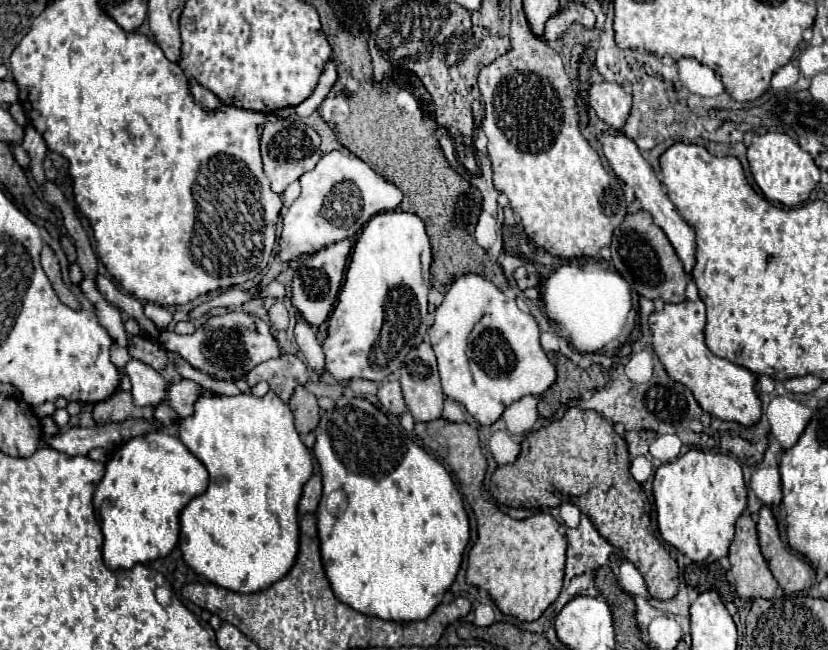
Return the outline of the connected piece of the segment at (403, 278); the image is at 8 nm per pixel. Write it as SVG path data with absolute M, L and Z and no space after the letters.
M387 211L375 215L361 231L349 269L345 273L343 287L339 291L339 303L329 317L329 333L323 341L323 351L327 359L327 371L337 381L367 379L385 381L389 375L399 373L407 353L423 343L427 329L431 327L427 319L427 291L431 288L430 267L432 249L425 233L423 221L405 211Z

